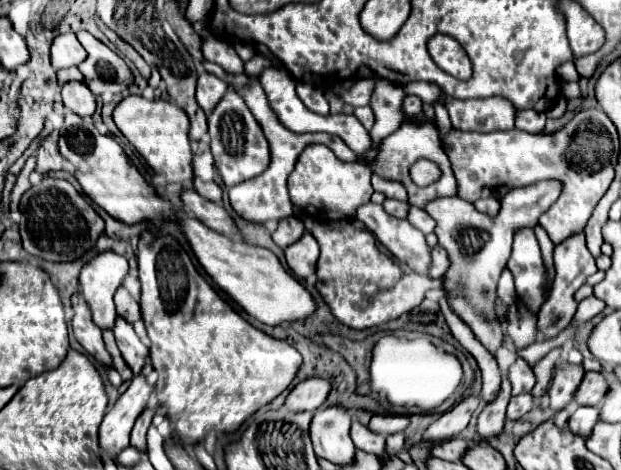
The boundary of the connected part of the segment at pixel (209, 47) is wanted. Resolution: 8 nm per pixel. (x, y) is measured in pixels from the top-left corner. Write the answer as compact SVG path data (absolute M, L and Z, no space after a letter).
M207 35L203 37L201 43L201 53L205 61L217 63L219 67L223 67L229 73L243 73L243 61L239 59L239 55L235 53L231 43L225 43L221 39L217 39L215 35Z

